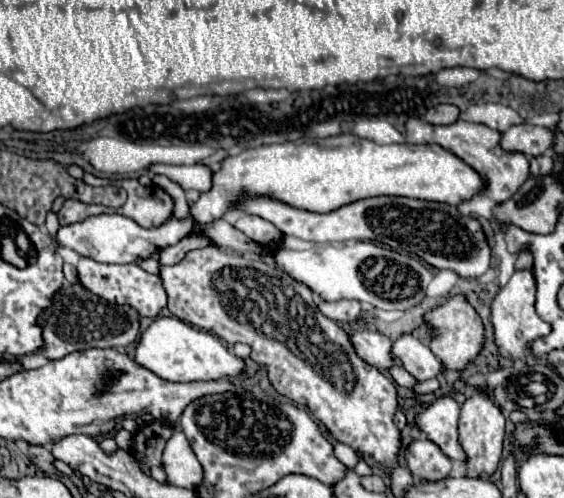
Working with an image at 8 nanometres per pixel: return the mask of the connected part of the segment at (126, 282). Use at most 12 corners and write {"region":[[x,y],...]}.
{"region":[[77,263],[79,283],[109,303],[155,317],[167,305],[161,277],[137,263]]}

